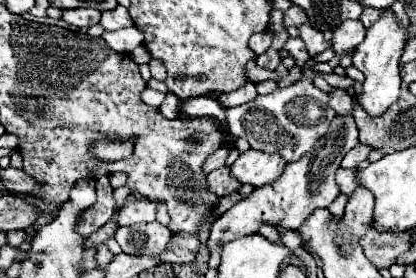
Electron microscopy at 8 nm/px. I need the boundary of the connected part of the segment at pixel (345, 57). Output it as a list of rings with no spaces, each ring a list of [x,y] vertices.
[[[347,20],[333,32],[333,50],[341,54],[341,66],[351,66],[353,50],[365,40],[365,26],[359,20]]]

